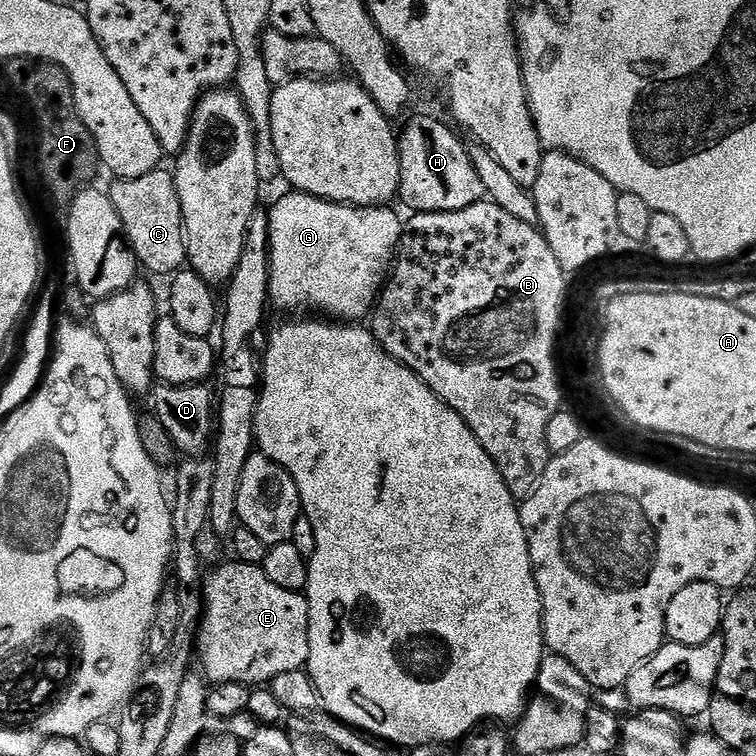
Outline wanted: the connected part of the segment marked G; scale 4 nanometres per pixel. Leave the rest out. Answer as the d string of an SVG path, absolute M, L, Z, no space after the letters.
M288 190L288 193L277 202L268 212L270 226L270 290L268 298L273 309L281 308L284 314L300 314L303 308L309 308L309 313L323 314L336 322L360 322L376 307L376 301L390 275L390 269L396 259L396 249L400 246L400 236L404 233L402 216L388 206L373 206L370 208L356 208L352 204L336 204L333 200L324 200L321 196L311 196L305 192Z

